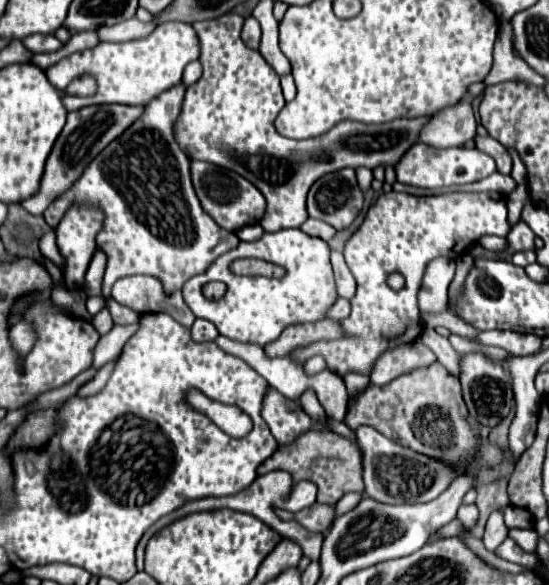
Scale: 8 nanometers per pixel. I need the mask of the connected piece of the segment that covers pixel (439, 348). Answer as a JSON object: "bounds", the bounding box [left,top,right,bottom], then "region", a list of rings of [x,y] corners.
{"bounds":[421,328,459,378],"region":[[[425,328],[425,330],[421,332],[421,342],[427,344],[427,346],[435,352],[437,360],[439,360],[455,378],[459,378],[459,354],[451,348],[451,344],[449,344],[447,338],[439,336],[433,328]]]}

